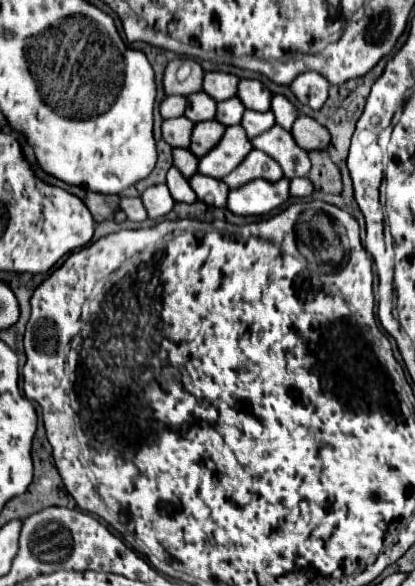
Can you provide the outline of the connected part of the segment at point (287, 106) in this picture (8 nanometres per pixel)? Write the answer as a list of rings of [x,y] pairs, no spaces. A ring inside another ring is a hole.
[[[275,95],[271,101],[271,111],[275,113],[275,123],[281,125],[283,129],[291,131],[295,119],[297,119],[297,109],[295,105],[285,97],[285,95]]]

